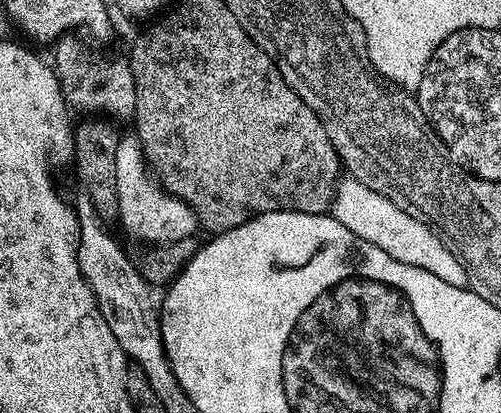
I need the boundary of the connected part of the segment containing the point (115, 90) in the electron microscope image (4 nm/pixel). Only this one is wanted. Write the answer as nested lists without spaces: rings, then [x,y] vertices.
[[[80,33],[62,34],[51,46],[53,73],[57,75],[62,96],[74,111],[82,110],[82,115],[85,116],[100,112],[114,119],[121,118],[128,110],[129,113],[136,111],[135,76],[124,57],[116,58],[115,55],[108,54],[97,46],[100,45],[94,44]]]

